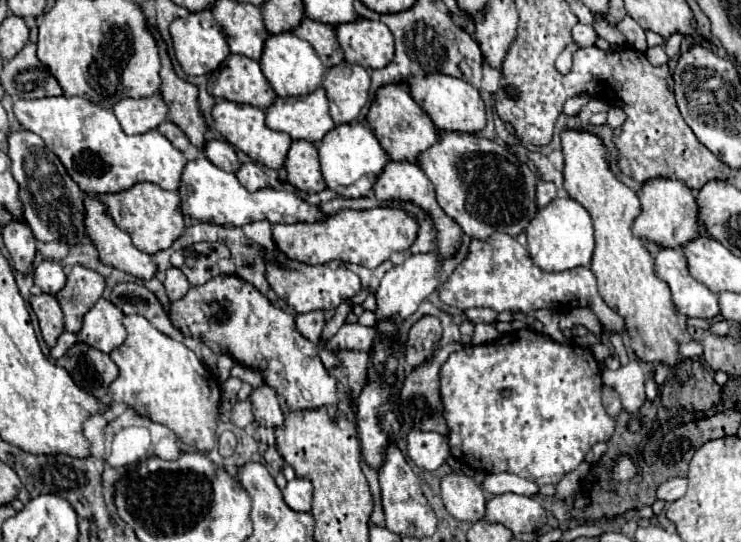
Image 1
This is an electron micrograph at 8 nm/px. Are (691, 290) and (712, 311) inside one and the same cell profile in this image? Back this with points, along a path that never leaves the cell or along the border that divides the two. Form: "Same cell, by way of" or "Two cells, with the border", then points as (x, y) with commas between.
Same cell, by way of (707, 300)

